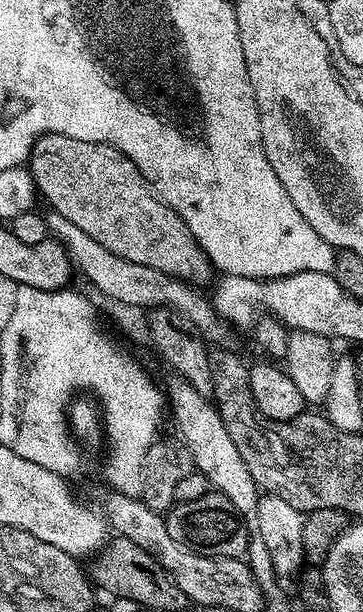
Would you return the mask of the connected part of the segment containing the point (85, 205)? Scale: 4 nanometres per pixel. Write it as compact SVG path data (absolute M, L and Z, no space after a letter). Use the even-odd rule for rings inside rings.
M44 134L29 154L27 169L35 180L38 195L50 206L48 209L52 213L71 220L79 232L87 232L91 240L103 244L103 248L115 252L115 256L123 256L134 264L147 264L147 268L155 268L155 272L163 272L197 288L204 287L204 282L210 281L209 257L203 248L199 248L178 214L153 193L149 181L141 175L139 168L135 168L132 160L115 147L102 142L75 140L71 136Z

